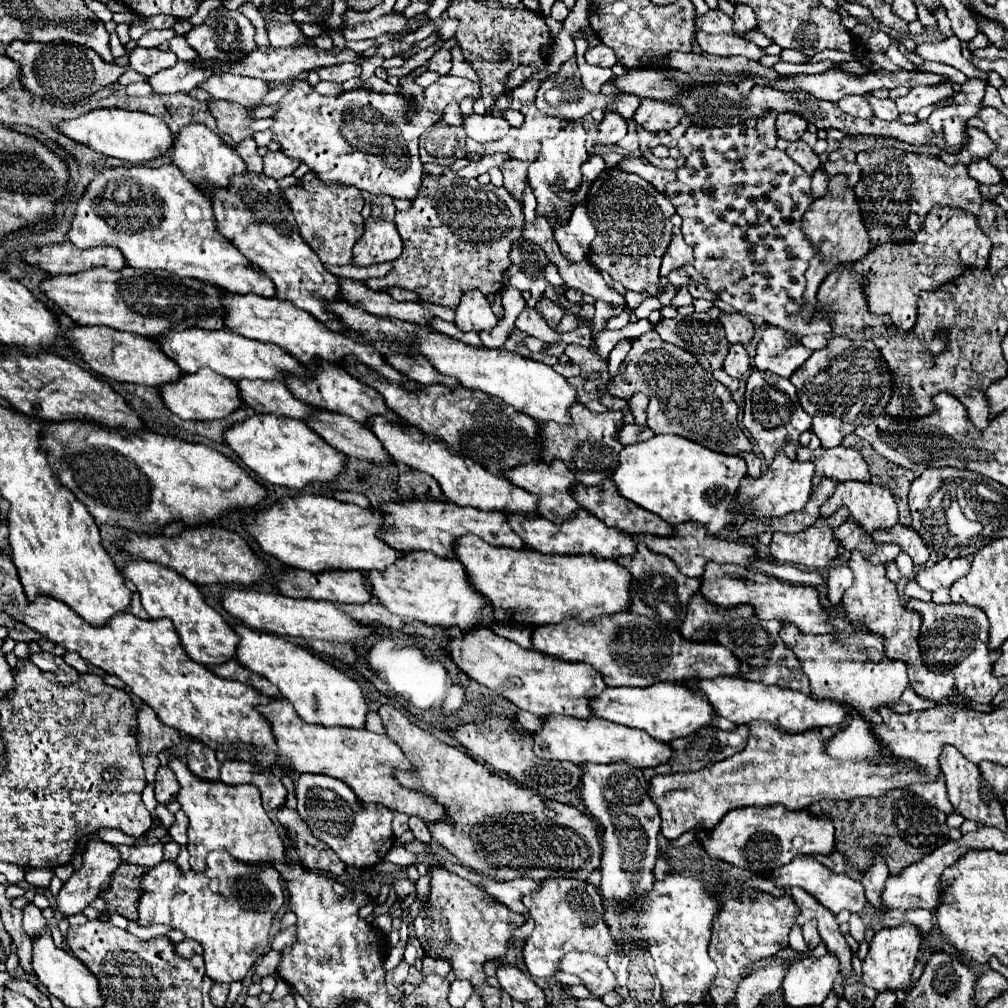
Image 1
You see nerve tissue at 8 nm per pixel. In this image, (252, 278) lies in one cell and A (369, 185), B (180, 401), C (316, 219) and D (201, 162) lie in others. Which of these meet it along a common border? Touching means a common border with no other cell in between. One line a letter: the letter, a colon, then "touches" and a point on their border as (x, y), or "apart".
A: apart
B: apart
C: apart
D: touches (185, 175)

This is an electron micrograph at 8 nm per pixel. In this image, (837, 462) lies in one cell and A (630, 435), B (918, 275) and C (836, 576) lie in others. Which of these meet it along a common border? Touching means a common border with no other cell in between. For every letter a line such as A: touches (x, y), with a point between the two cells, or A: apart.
A: apart
B: apart
C: apart

